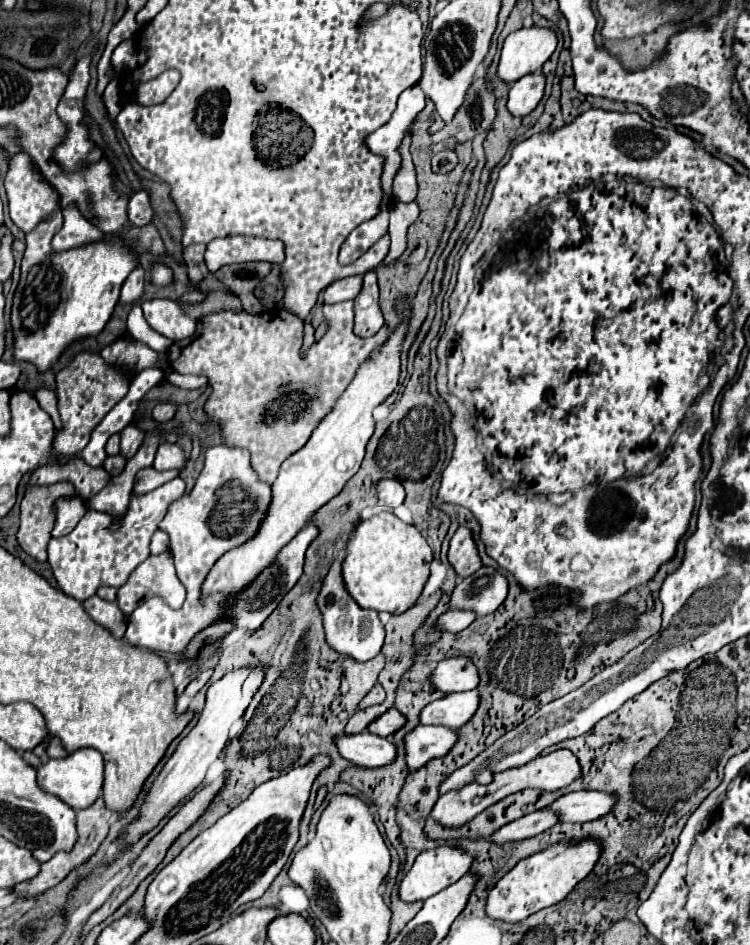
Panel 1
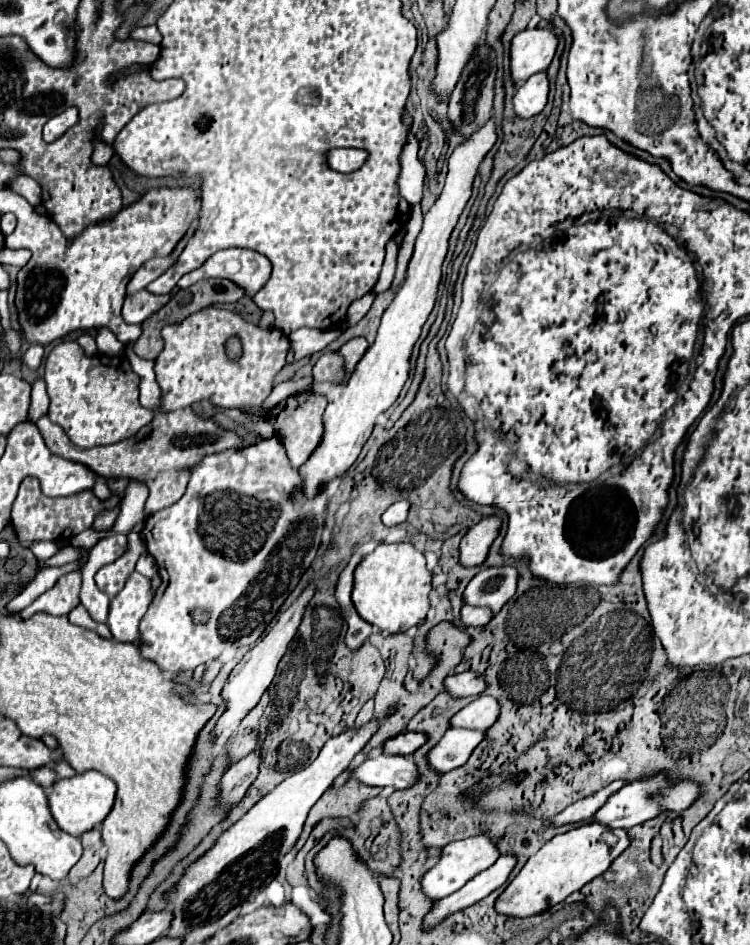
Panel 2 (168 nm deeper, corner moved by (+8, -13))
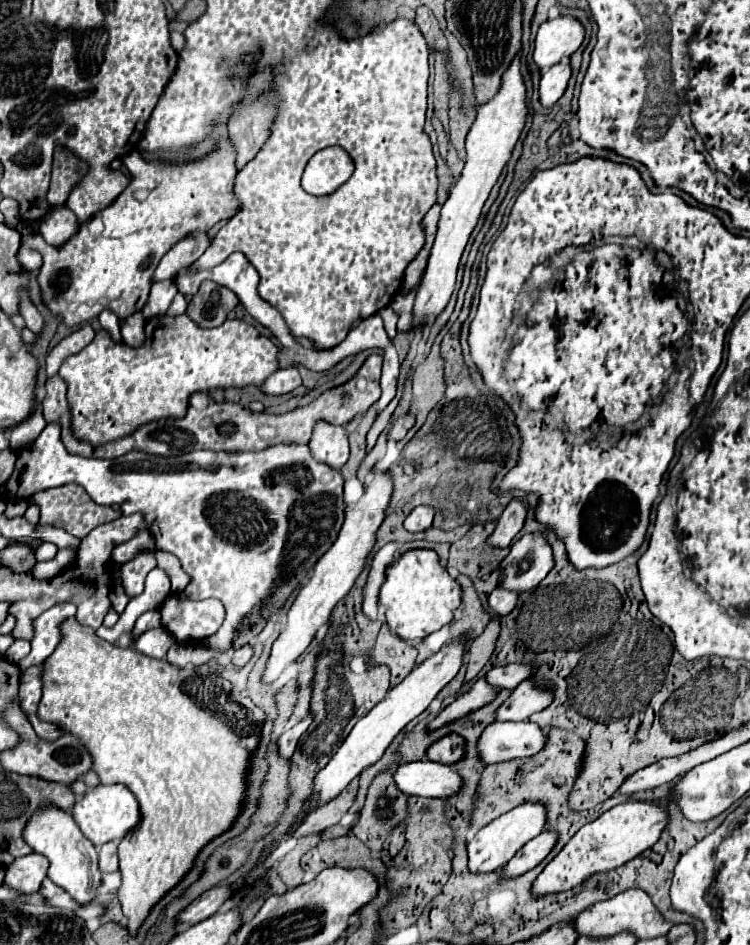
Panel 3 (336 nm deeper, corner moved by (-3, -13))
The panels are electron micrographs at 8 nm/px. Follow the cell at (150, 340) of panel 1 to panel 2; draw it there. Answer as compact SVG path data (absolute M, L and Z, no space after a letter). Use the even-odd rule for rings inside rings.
M138 291L126 297L122 317L126 323L144 323L153 313L159 311L170 301L170 295L152 295L148 291Z

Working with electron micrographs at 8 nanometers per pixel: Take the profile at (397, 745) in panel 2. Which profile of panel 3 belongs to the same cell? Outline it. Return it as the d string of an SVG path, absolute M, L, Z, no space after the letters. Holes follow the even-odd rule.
M449 733L435 741L427 749L427 759L429 761L439 761L451 765L453 761L459 761L463 757L463 739L457 733Z

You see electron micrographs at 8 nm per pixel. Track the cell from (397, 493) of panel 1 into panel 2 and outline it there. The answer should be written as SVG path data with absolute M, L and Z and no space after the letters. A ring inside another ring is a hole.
M396 501L394 505L390 505L390 509L386 509L386 513L382 515L384 525L392 527L392 525L404 523L408 519L408 509L410 509L408 501Z

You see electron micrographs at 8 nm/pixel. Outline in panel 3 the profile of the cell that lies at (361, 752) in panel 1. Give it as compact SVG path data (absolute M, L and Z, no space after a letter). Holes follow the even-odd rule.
M409 761L397 765L393 773L395 785L405 795L417 797L449 797L461 787L461 777L443 763L435 761Z

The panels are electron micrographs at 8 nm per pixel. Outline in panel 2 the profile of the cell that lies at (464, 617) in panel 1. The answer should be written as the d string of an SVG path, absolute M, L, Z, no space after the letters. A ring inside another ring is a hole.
M464 605L464 607L462 607L462 621L464 621L466 625L482 627L482 625L486 625L492 617L494 617L494 613L490 613L490 609L486 609L486 607L474 607L474 605Z

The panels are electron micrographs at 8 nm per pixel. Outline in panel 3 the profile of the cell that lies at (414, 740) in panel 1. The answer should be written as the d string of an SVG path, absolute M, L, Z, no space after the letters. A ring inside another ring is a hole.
M489 723L479 741L479 759L483 763L499 763L517 757L531 757L545 745L545 733L537 723Z

